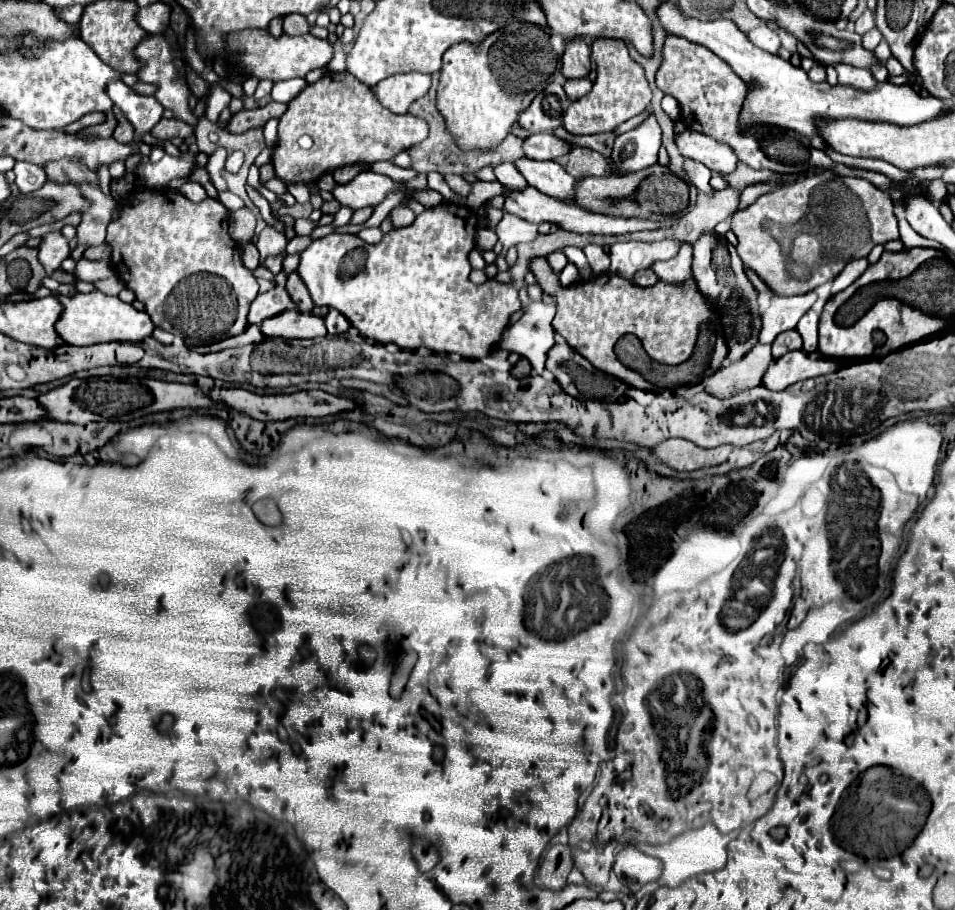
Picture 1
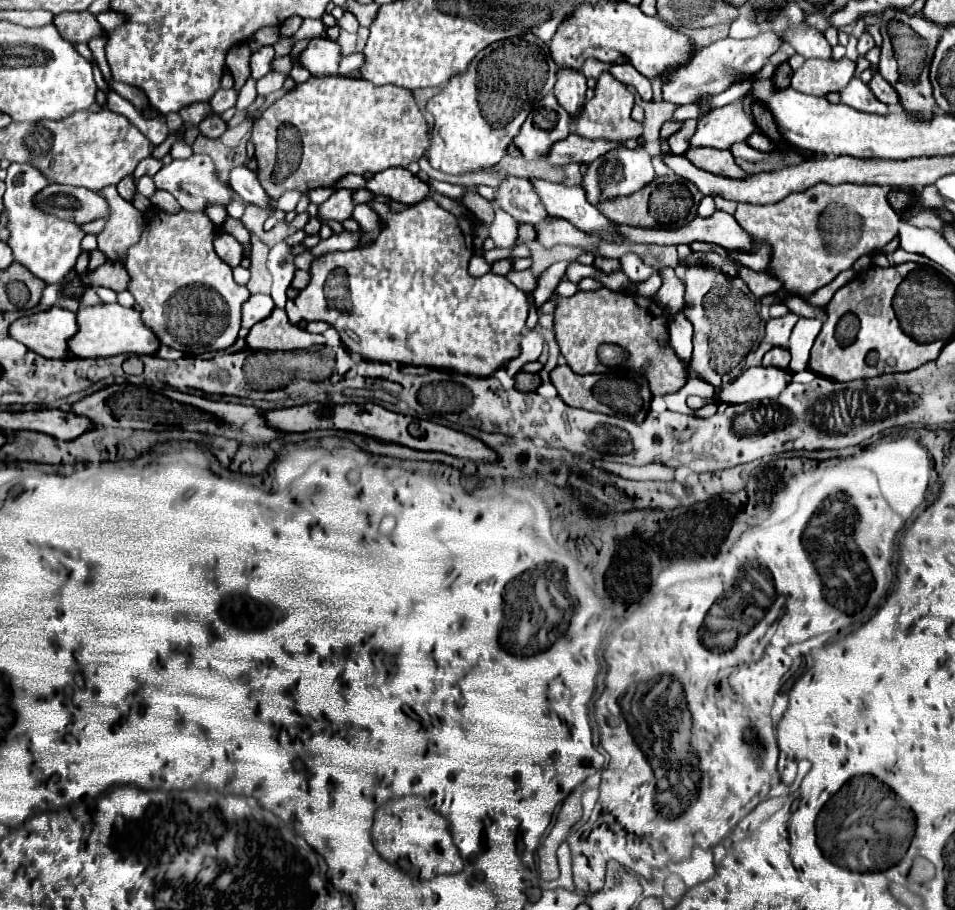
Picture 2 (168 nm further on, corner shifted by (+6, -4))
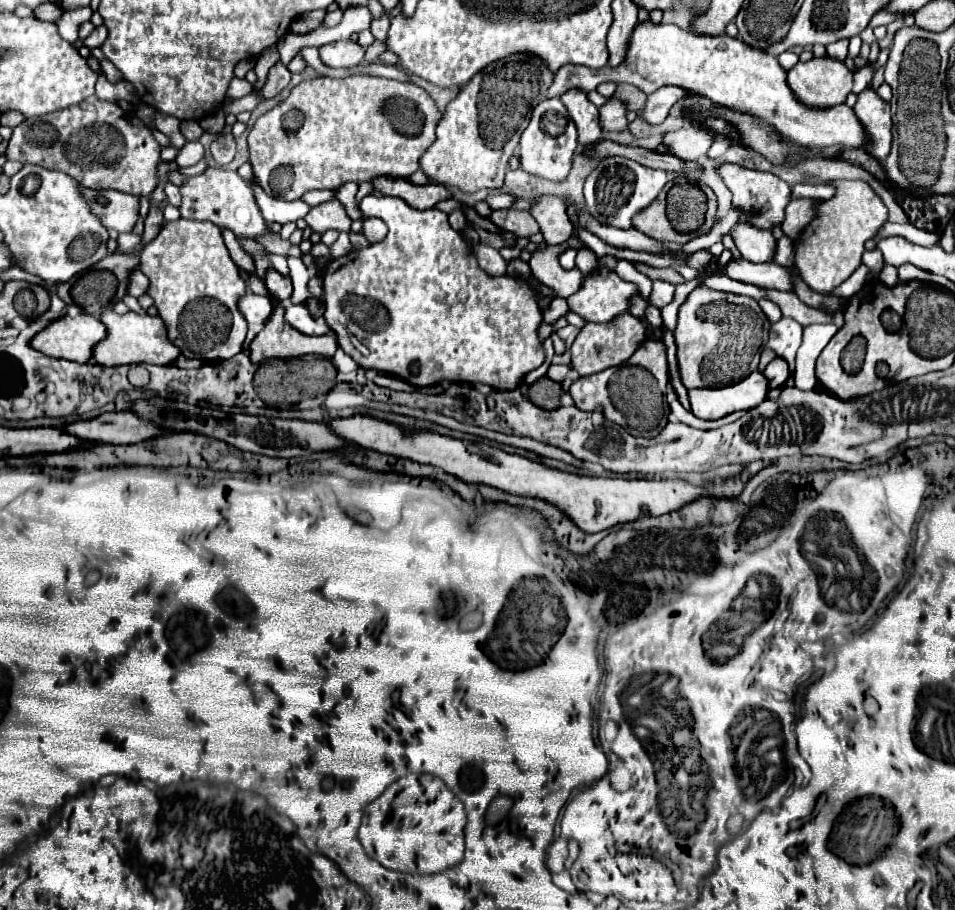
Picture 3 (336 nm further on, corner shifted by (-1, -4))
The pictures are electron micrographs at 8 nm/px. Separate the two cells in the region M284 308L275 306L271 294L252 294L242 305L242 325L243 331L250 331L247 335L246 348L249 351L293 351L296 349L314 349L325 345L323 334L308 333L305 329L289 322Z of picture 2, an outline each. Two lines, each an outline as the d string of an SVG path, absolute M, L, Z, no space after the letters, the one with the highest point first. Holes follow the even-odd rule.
M252 294L242 305L242 325L243 331L250 331L259 321L270 317L274 312L275 302L271 294Z
M275 307L270 317L259 321L247 335L249 351L293 351L314 349L325 345L323 334L308 333L305 329L289 322L284 308Z

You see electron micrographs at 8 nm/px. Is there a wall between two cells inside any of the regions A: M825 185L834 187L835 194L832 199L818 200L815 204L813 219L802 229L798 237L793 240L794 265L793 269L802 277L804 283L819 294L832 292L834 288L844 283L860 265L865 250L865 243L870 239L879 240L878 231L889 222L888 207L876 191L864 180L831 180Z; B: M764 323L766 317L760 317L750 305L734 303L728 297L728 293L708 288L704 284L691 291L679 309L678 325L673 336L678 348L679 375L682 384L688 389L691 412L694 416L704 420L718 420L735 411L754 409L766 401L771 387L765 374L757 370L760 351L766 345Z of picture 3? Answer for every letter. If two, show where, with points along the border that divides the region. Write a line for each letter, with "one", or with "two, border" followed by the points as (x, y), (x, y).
A: one
B: two, border (756, 370), (754, 369), (731, 384), (716, 387), (694, 387), (688, 390)

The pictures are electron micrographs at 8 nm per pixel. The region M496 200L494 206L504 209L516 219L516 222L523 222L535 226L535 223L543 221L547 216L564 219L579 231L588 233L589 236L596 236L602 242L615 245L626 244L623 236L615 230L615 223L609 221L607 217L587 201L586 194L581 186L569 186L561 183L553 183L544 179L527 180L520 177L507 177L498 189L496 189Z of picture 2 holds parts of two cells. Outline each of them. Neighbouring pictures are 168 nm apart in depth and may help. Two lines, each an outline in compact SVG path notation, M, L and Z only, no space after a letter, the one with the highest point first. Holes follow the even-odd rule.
M507 177L496 189L496 194L494 206L504 209L504 212L513 216L516 222L535 226L535 223L543 221L548 216L531 180Z
M544 179L531 180L533 187L535 187L536 194L539 195L540 201L548 212L548 216L558 219L564 219L571 225L575 226L579 231L588 233L589 236L596 236L602 242L612 243L615 245L626 244L623 236L615 230L615 223L609 221L607 217L597 209L597 206L591 205L587 201L586 194L581 186L569 186L561 183L553 183Z

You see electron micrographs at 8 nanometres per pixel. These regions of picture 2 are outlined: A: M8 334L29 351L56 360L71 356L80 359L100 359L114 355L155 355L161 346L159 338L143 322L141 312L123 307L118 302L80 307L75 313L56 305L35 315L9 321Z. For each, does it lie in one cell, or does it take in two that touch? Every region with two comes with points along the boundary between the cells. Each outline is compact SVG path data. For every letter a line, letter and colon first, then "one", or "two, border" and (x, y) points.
A: two, border (77, 312), (75, 318), (78, 328), (67, 342), (71, 355)

